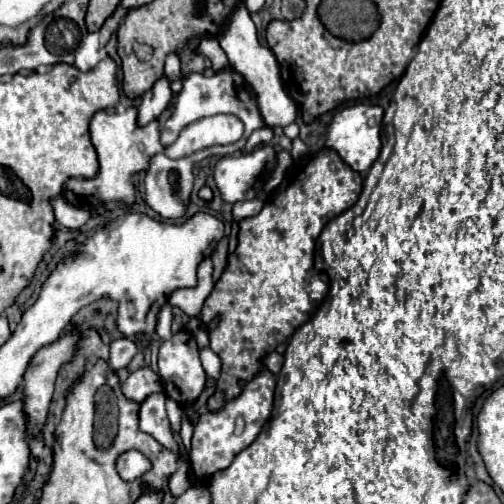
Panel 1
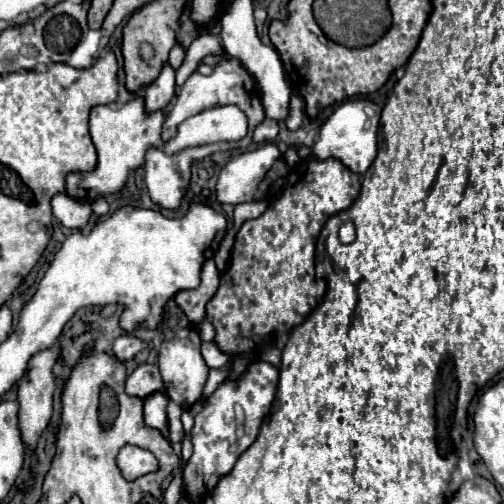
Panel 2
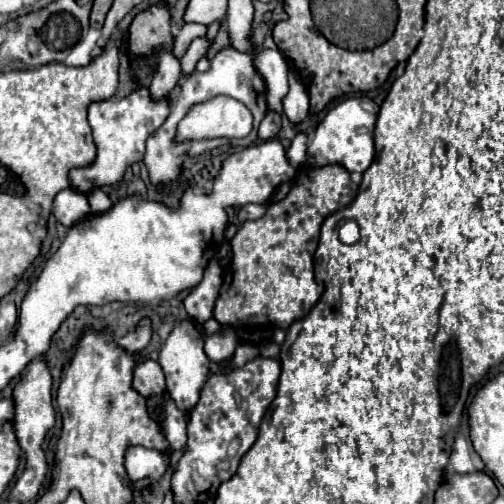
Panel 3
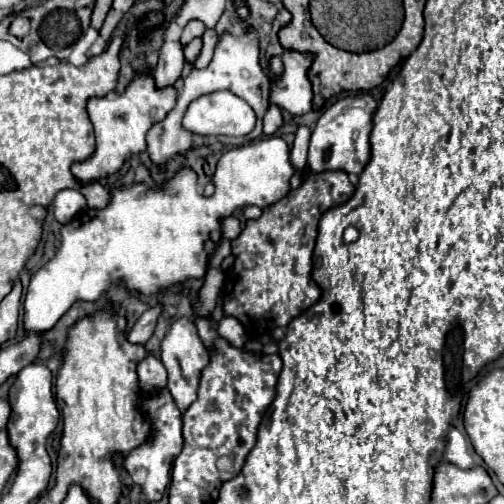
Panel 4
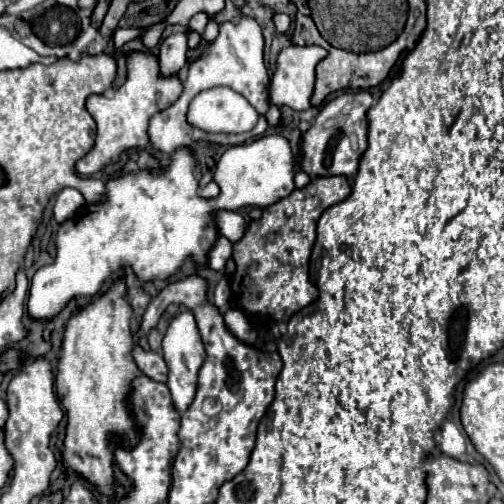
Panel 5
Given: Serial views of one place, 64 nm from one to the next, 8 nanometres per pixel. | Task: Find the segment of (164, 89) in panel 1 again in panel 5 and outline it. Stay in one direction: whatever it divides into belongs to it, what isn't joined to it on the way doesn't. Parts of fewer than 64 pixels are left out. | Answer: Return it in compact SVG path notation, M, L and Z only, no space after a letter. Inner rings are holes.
M184 32L174 34L172 38L166 38L160 44L160 56L158 56L160 76L168 78L168 76L178 74L186 64L186 52L188 52L188 46L186 46L186 34Z

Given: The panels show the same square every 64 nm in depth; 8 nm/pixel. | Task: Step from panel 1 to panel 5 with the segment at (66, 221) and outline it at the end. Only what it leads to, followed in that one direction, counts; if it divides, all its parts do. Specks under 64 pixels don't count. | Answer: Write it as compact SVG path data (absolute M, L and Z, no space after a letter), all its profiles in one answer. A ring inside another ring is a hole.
M64 188L62 192L58 192L56 204L54 204L54 218L56 218L56 222L62 224L72 214L76 214L84 204L86 204L86 200L84 200L84 196L78 190Z

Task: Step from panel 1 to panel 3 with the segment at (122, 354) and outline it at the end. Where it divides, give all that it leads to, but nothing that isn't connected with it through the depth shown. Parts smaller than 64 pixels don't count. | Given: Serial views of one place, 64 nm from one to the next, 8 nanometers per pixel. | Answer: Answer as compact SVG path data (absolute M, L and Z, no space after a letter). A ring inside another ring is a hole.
M144 318L134 332L128 332L126 336L118 338L118 346L128 354L136 354L144 350L148 342L150 342L150 320L148 318Z

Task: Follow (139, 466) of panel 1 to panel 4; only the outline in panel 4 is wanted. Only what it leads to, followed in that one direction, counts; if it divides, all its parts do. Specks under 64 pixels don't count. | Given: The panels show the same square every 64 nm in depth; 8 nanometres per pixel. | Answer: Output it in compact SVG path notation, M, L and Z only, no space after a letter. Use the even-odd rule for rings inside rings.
M164 388L156 394L150 394L142 400L142 412L148 416L148 420L152 422L152 442L134 448L126 458L124 458L124 468L128 470L128 474L132 476L132 480L136 484L142 486L142 494L148 502L152 500L160 500L166 486L170 484L170 468L172 468L172 460L180 454L182 446L184 446L184 438L182 438L182 412L176 408L170 392Z

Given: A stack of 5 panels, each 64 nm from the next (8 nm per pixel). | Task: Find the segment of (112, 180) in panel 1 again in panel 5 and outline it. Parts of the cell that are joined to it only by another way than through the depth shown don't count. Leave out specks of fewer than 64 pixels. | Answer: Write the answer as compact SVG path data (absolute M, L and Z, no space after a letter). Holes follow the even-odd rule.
M132 52L128 56L128 78L126 82L116 90L112 98L106 98L104 94L94 94L86 100L86 108L92 114L96 122L96 142L94 148L76 162L76 172L82 176L92 176L100 172L108 164L116 164L120 160L120 154L130 148L146 148L150 144L148 140L148 122L154 114L166 110L172 106L182 92L182 84L178 76L162 78L158 68L158 58L146 52Z

